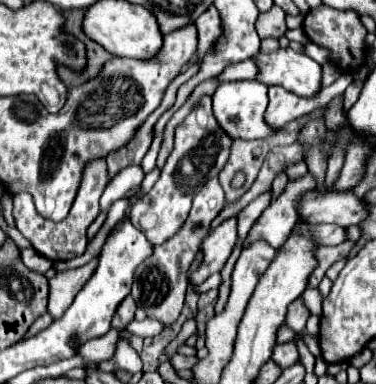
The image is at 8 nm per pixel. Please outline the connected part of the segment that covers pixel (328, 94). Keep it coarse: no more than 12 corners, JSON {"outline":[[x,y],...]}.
{"outline":[[342,74],[308,99],[281,85],[269,87],[265,119],[283,127],[309,115],[345,91],[352,79]]}

